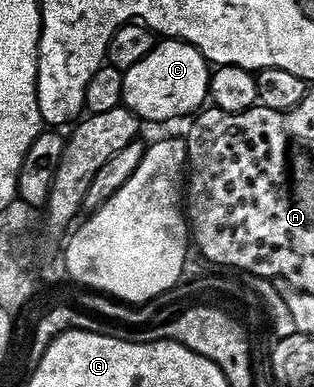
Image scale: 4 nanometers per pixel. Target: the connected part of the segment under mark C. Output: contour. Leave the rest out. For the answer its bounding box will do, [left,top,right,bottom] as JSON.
[123,38,210,123]

